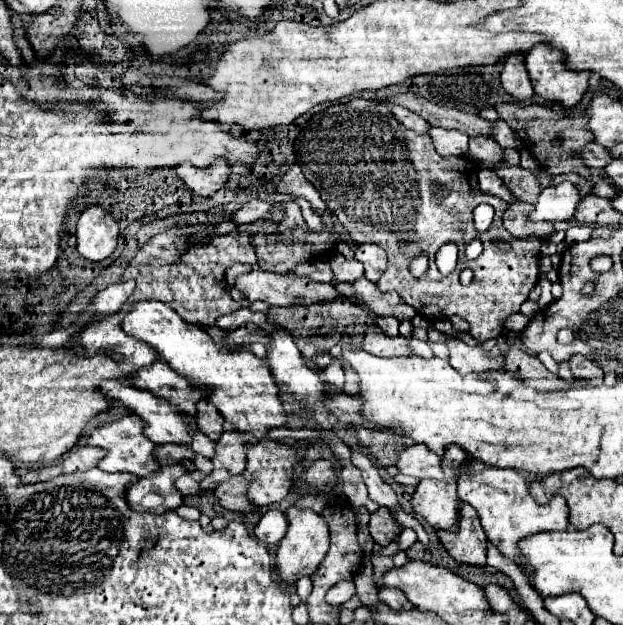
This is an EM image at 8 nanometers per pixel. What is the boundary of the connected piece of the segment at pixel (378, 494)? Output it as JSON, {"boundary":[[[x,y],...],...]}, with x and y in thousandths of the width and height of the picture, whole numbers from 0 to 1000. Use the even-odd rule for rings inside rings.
{"boundary":[[[563,723],[563,739],[567,739],[567,746],[573,746],[579,752],[583,771],[592,784],[592,797],[602,800],[608,810],[618,810],[631,819],[640,810],[637,794],[634,794],[631,781],[615,771],[615,765],[608,762],[608,752],[599,746],[596,733],[586,726],[576,726],[576,723]]]}

